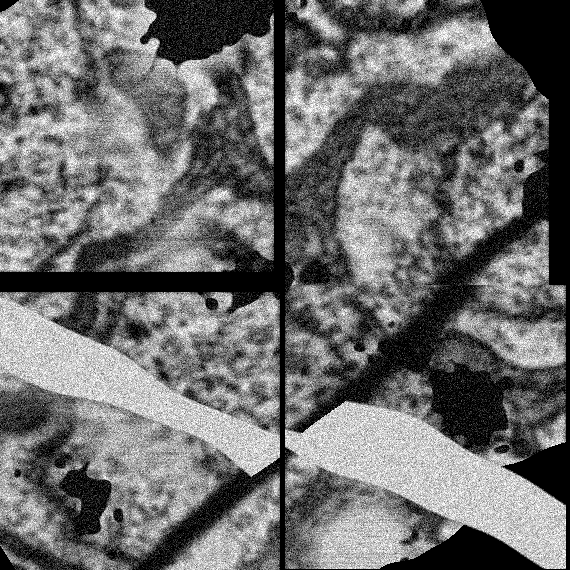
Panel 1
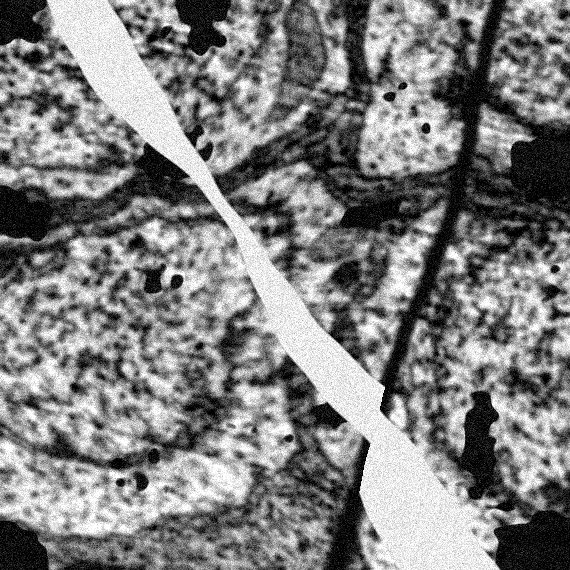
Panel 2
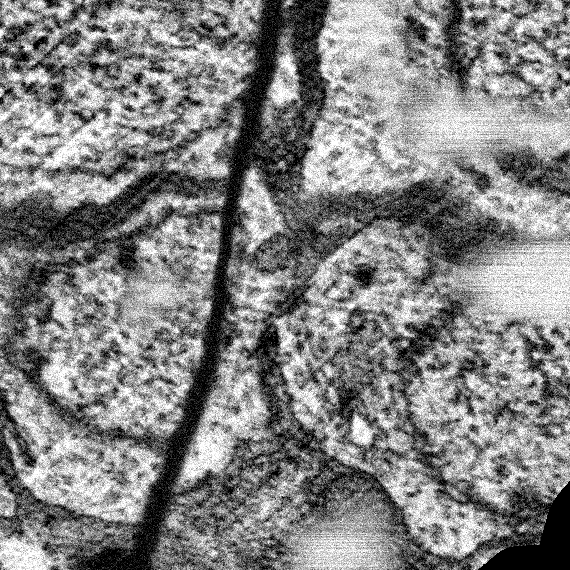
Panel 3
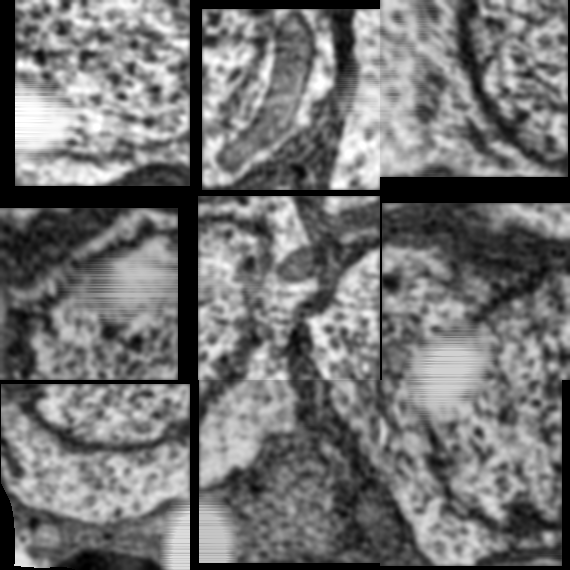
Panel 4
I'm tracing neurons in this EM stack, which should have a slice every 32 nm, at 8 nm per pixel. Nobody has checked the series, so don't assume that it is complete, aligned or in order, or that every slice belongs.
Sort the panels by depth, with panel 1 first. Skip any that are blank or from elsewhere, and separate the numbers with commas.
1, 2, 3, 4

